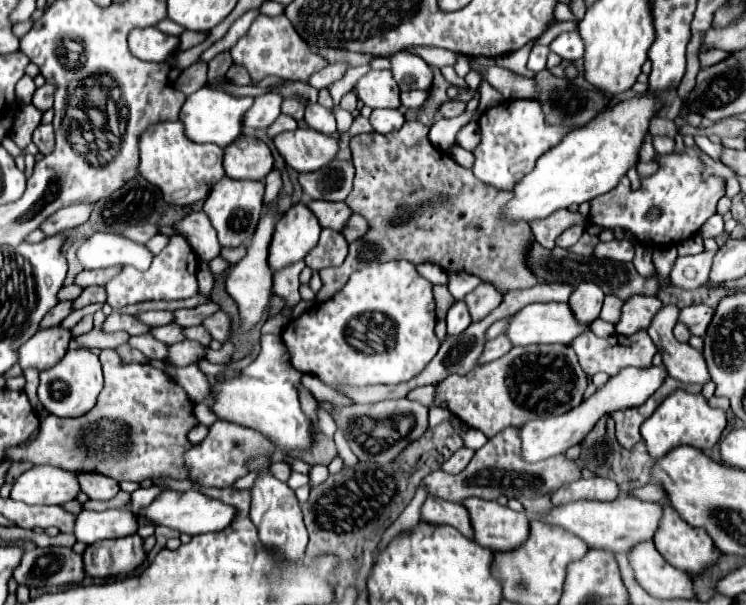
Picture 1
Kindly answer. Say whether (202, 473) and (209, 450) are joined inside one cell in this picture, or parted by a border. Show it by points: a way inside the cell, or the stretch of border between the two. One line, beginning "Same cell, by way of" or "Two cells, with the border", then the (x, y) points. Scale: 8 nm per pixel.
Same cell, by way of (206, 462)

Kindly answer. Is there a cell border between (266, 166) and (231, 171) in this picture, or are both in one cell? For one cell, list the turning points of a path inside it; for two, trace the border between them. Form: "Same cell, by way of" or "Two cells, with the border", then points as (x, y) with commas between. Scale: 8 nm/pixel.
Same cell, by way of (248, 175)

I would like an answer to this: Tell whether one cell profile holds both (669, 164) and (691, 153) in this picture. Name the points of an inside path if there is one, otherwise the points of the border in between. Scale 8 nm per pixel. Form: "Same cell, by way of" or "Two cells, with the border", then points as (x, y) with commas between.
Same cell, by way of (684, 163)

